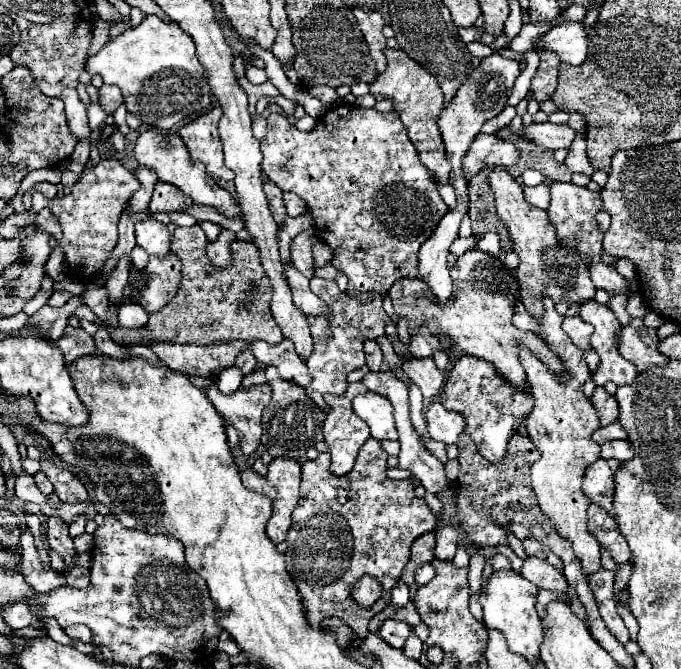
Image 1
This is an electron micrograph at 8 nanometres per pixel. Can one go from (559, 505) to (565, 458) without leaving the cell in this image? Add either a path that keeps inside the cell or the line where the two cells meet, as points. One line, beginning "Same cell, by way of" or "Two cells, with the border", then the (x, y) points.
Same cell, by way of (555, 482)

